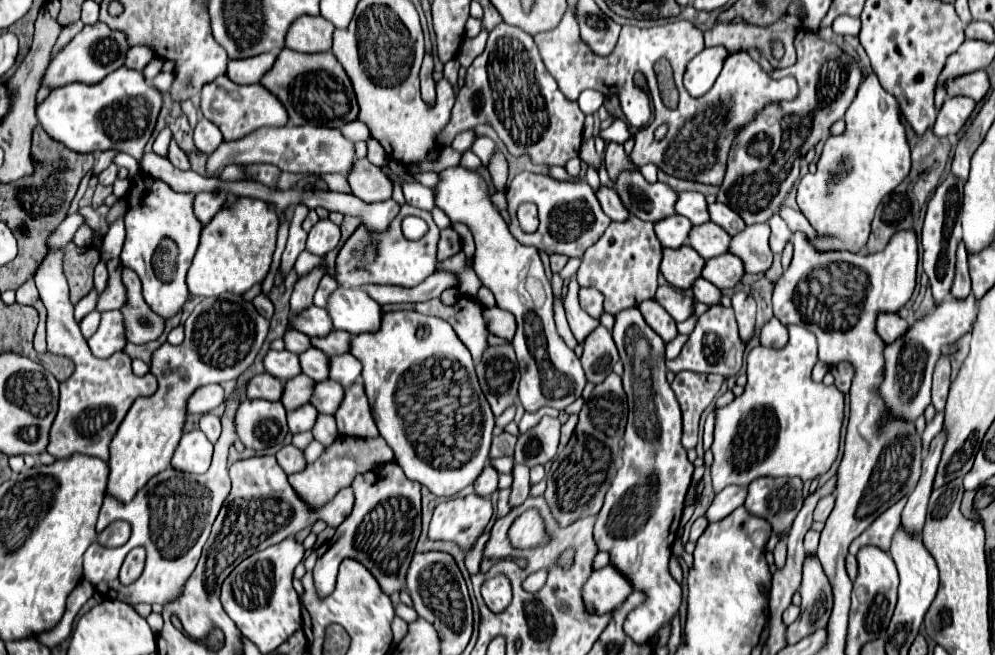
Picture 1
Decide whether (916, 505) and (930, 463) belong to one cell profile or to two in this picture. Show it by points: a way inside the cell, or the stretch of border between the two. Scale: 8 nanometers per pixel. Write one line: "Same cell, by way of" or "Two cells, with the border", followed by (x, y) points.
Same cell, by way of (926, 484)

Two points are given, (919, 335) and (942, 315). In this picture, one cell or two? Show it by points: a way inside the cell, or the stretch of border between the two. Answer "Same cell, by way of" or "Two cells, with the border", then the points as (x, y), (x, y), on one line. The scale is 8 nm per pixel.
Same cell, by way of (931, 328)

